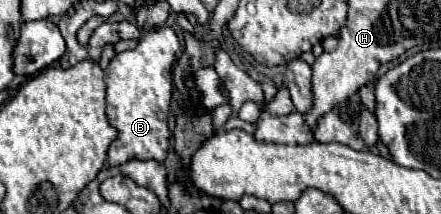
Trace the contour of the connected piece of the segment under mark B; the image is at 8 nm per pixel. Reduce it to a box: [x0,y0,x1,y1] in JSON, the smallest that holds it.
[105,27,179,167]

